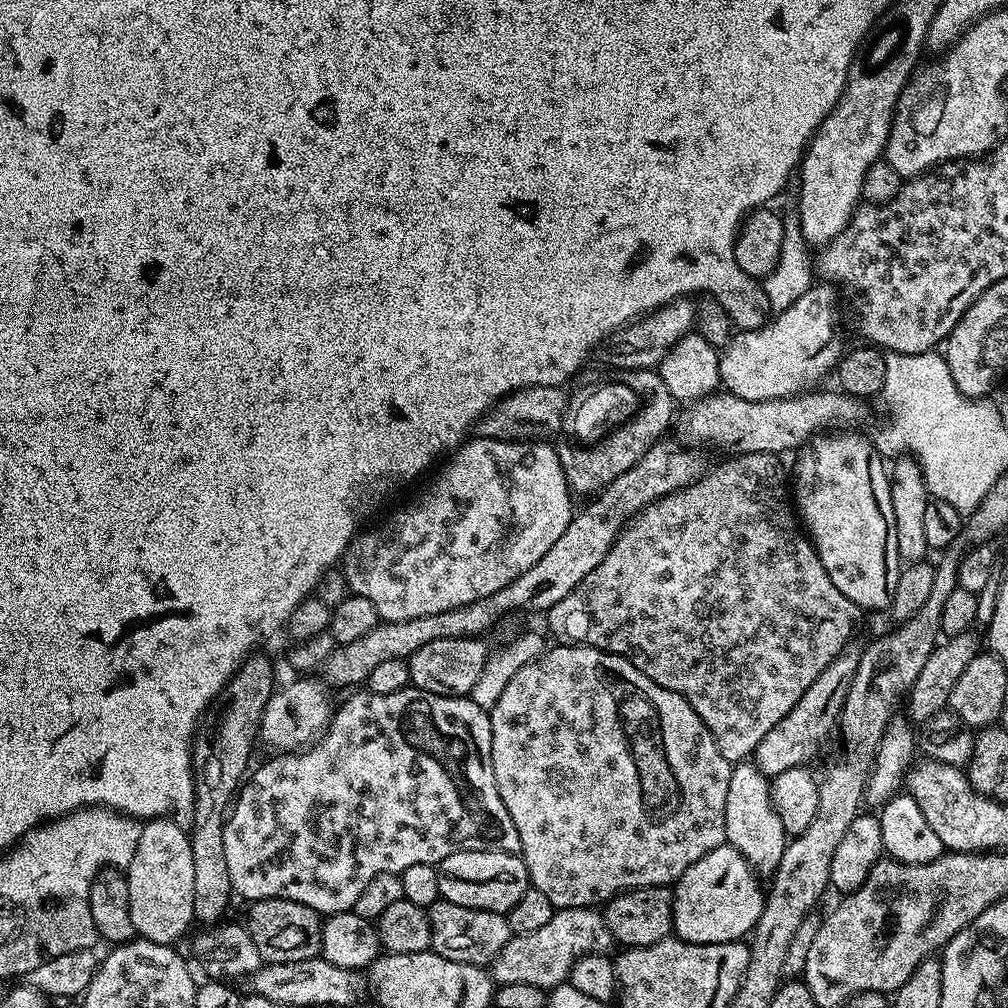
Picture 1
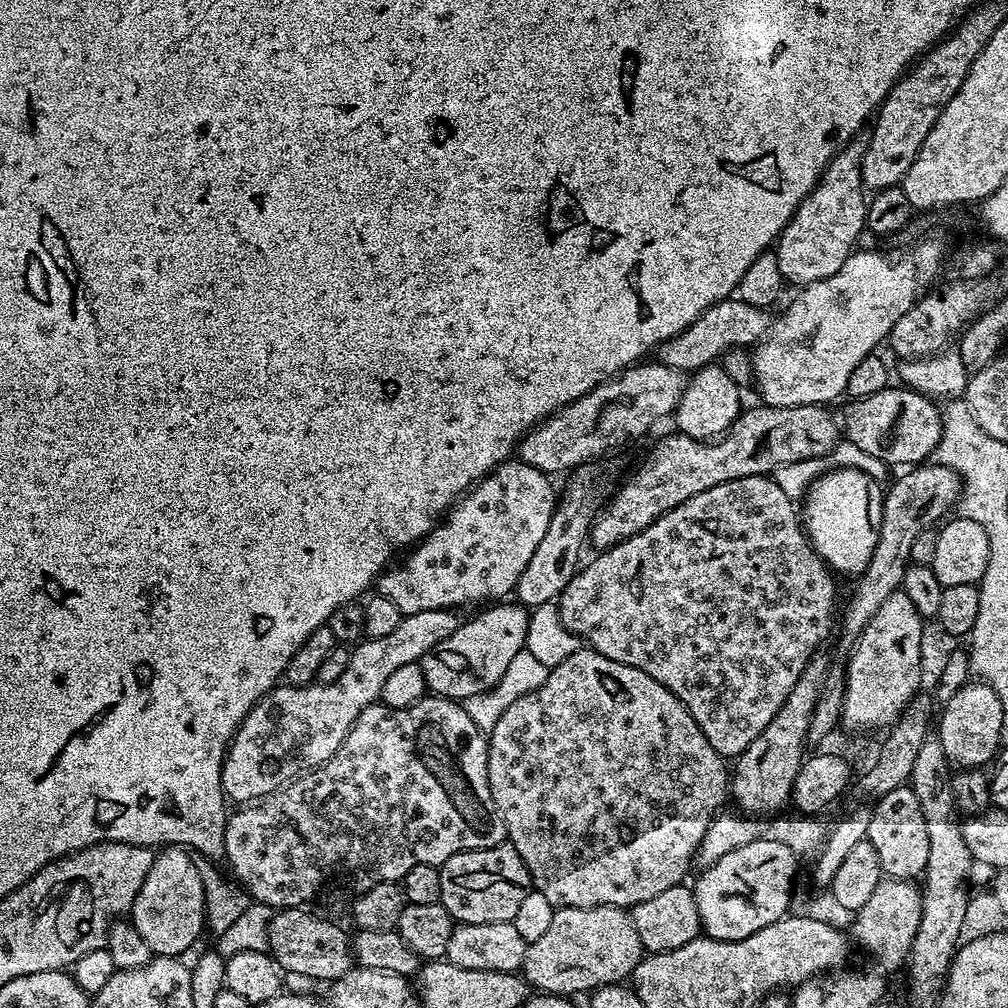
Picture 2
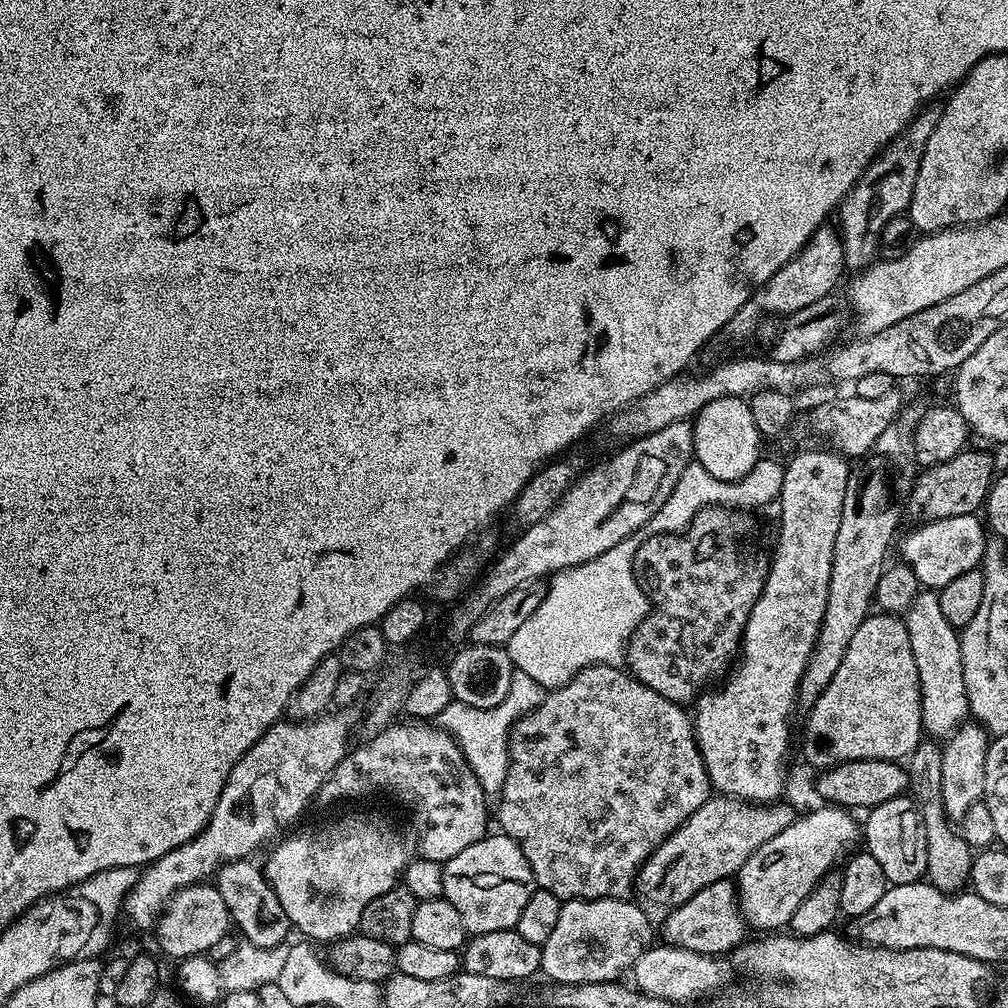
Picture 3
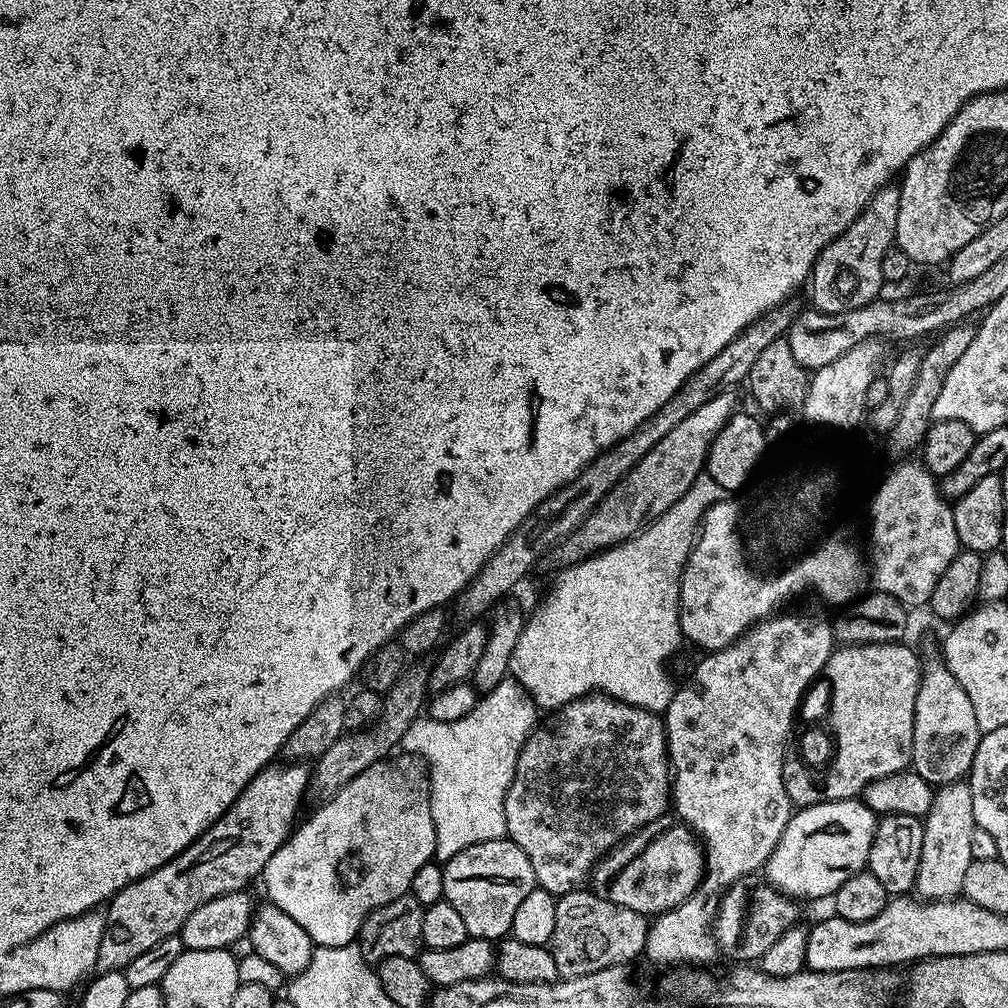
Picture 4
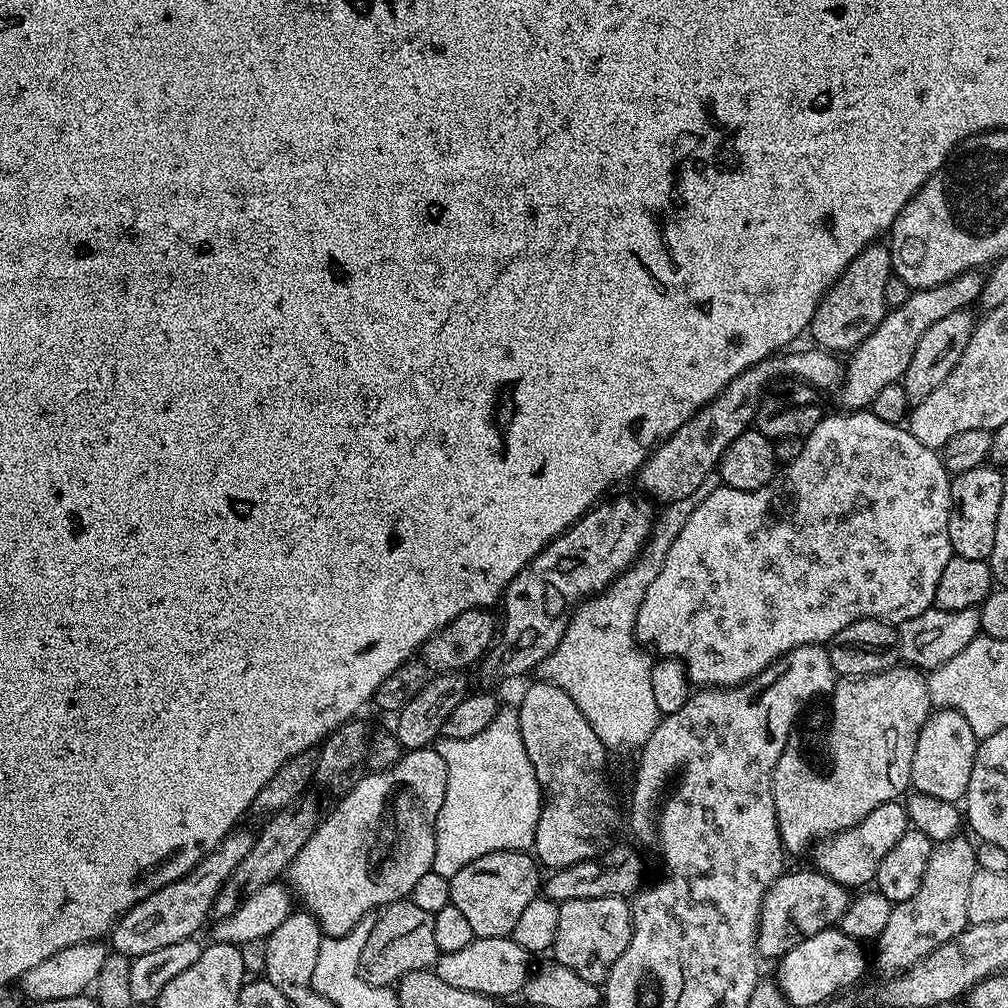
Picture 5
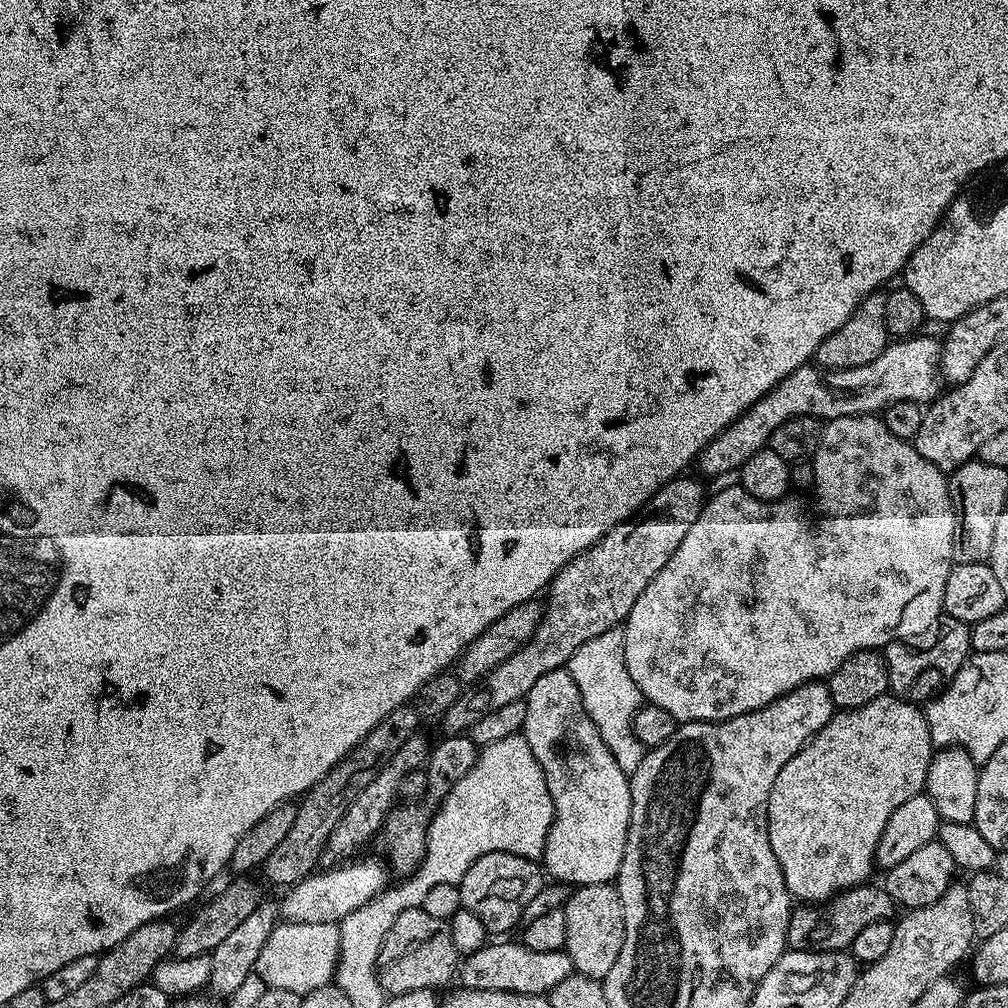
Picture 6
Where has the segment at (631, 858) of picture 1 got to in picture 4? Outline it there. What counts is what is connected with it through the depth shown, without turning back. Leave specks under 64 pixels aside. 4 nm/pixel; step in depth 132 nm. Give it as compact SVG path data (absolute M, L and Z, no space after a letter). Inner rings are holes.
M603 694L579 696L578 699L557 707L555 711L556 713L544 725L540 724L532 729L522 745L521 753L516 759L514 778L510 782L510 790L506 794L504 809L506 810L507 839L514 841L522 850L522 854L526 854L526 858L530 858L530 866L534 866L534 878L537 885L546 889L551 896L559 898L571 892L581 891L589 883L592 869L603 856L608 855L616 845L624 843L639 828L645 828L650 822L661 819L665 815L663 812L669 811L672 774L668 763L668 740L664 736L664 722L657 713L647 712L621 700L616 700L613 696Z

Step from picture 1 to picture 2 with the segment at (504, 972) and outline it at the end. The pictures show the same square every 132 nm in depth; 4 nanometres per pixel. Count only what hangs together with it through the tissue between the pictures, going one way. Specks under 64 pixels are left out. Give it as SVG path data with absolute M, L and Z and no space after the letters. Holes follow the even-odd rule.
M594 906L593 908L558 908L550 930L538 938L538 942L529 944L524 959L522 975L533 989L541 993L553 992L559 996L575 997L575 992L591 993L593 988L604 984L619 984L631 977L632 971L645 955L638 930L634 930L631 915L625 909L614 906Z

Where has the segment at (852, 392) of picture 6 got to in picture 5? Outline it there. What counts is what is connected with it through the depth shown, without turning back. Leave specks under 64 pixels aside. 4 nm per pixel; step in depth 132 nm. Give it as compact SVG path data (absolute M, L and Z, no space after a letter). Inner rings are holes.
M811 346L805 352L785 351L748 368L738 378L734 378L724 388L717 400L712 400L701 412L696 412L668 440L663 441L640 467L638 481L657 501L671 502L686 498L693 490L698 490L702 482L714 471L717 471L722 454L734 442L734 438L749 431L756 423L756 412L765 399L764 387L775 376L801 376L805 385L816 390L821 388L839 389L843 385L846 368L839 364L837 357L827 350Z

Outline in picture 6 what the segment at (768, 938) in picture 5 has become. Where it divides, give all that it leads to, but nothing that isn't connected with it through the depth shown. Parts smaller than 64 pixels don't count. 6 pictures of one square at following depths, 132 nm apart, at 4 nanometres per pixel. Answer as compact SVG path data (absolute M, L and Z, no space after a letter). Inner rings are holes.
M865 882L856 888L848 888L832 897L823 906L796 906L788 923L788 942L801 952L843 952L851 949L859 931L870 926L870 922L889 919L894 905L890 894L883 886Z

